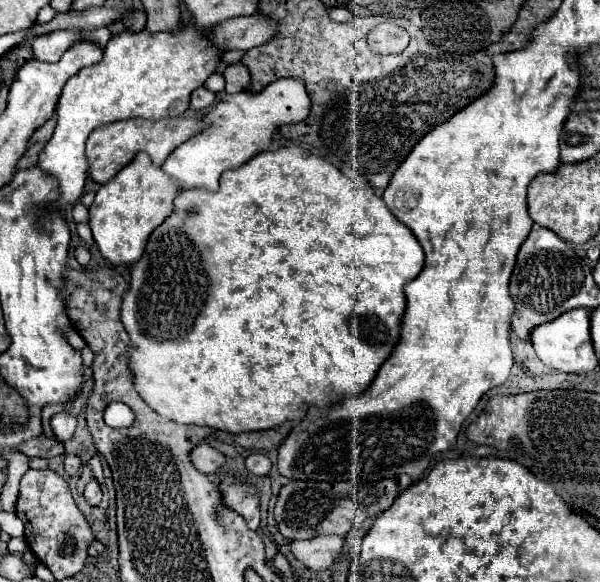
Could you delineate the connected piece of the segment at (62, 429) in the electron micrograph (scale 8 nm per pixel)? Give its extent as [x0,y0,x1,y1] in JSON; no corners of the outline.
[52,412,76,442]

